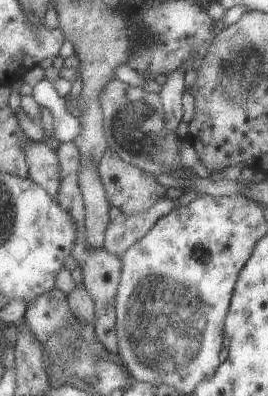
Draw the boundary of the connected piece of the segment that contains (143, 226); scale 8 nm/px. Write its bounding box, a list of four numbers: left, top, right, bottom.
[101,196,174,254]

